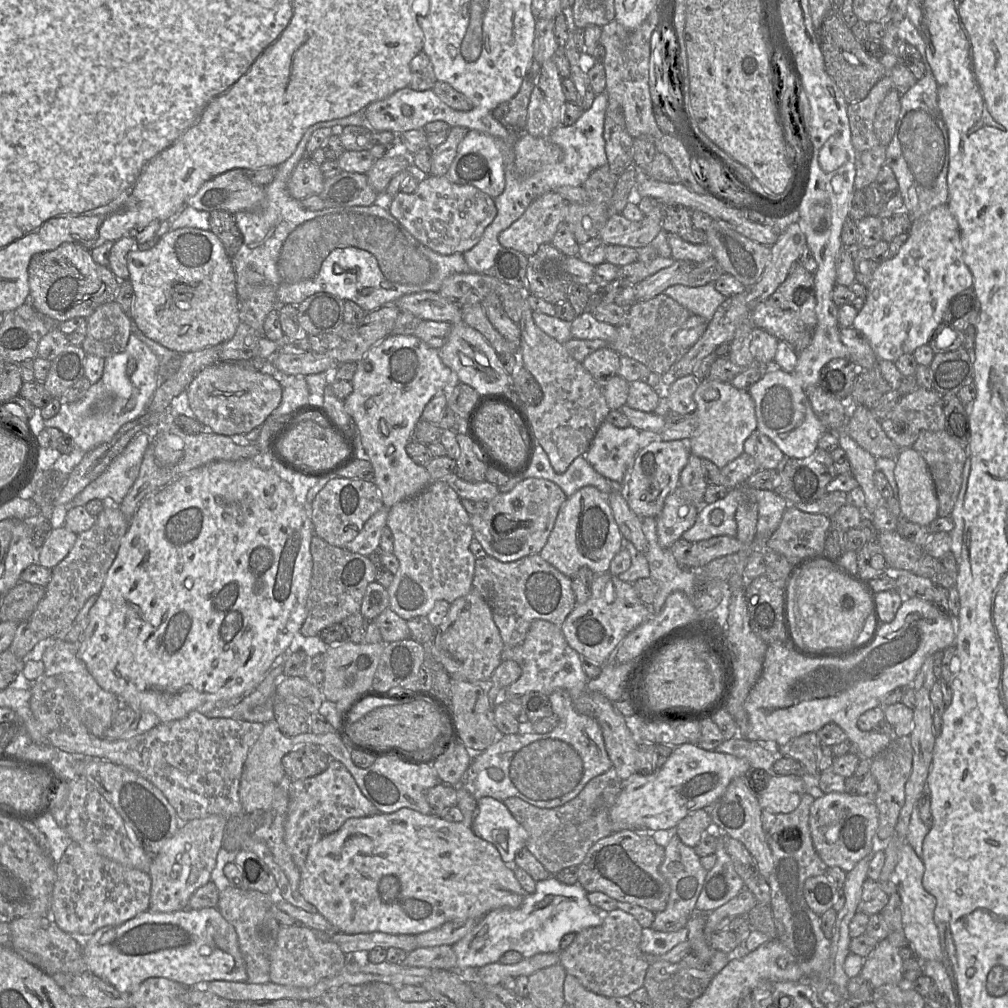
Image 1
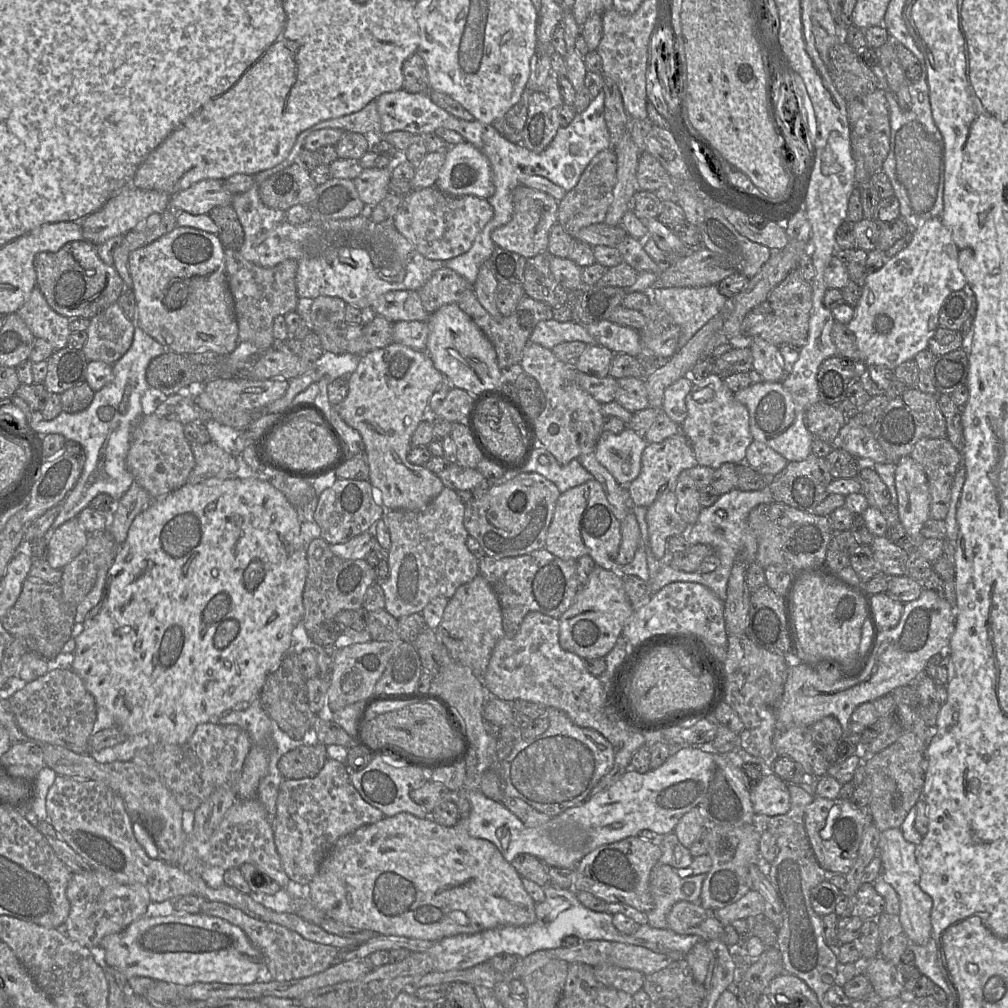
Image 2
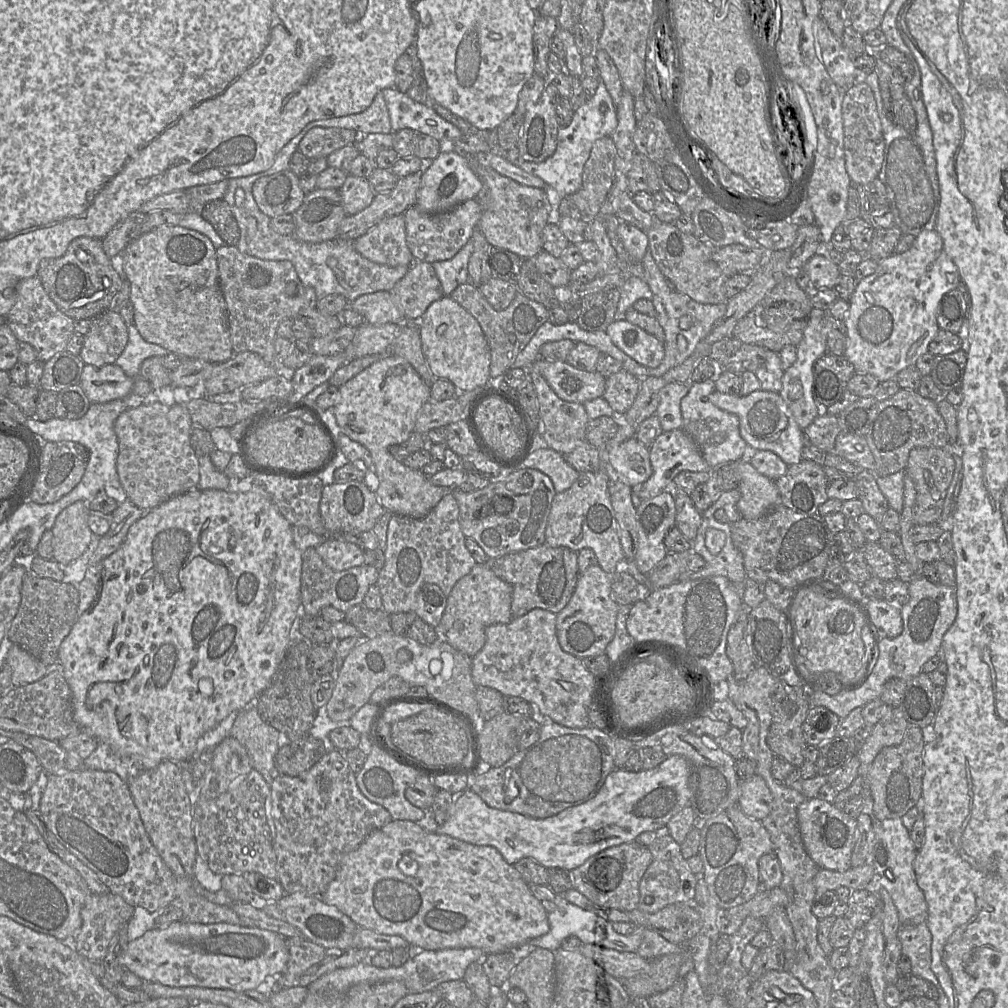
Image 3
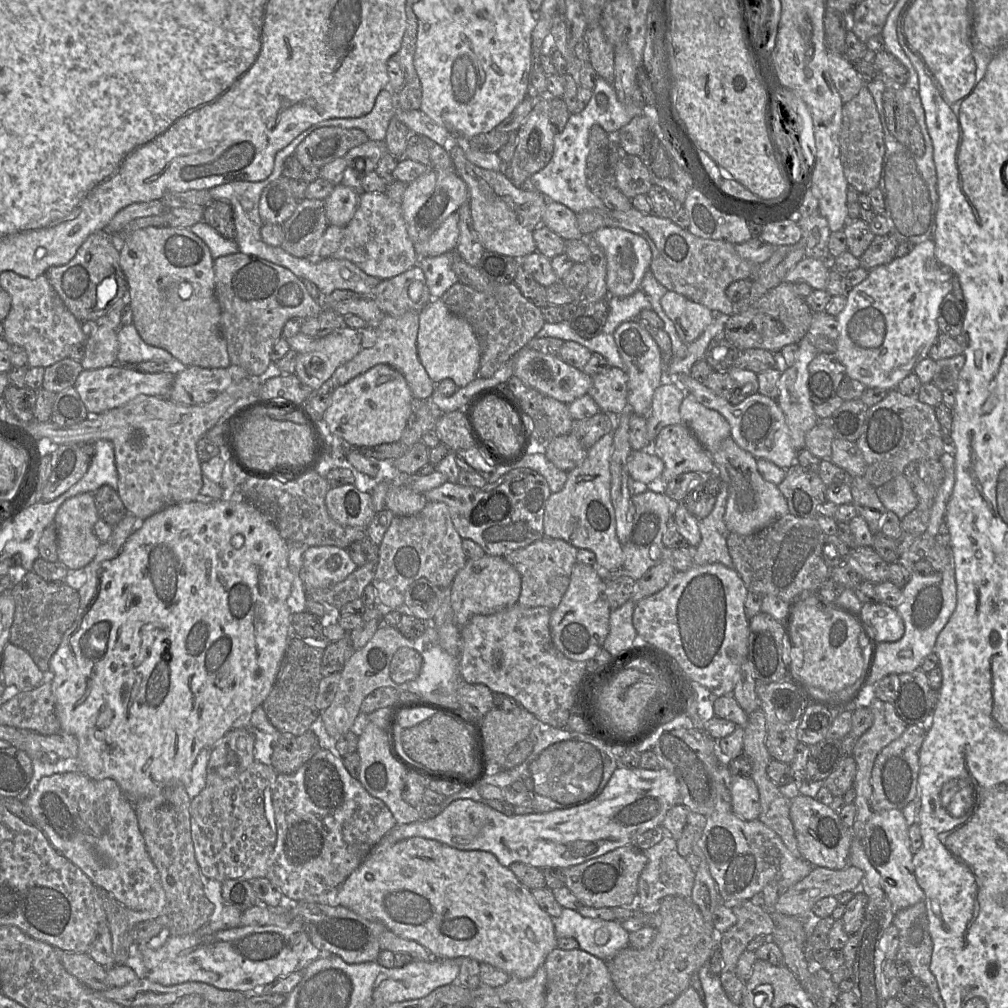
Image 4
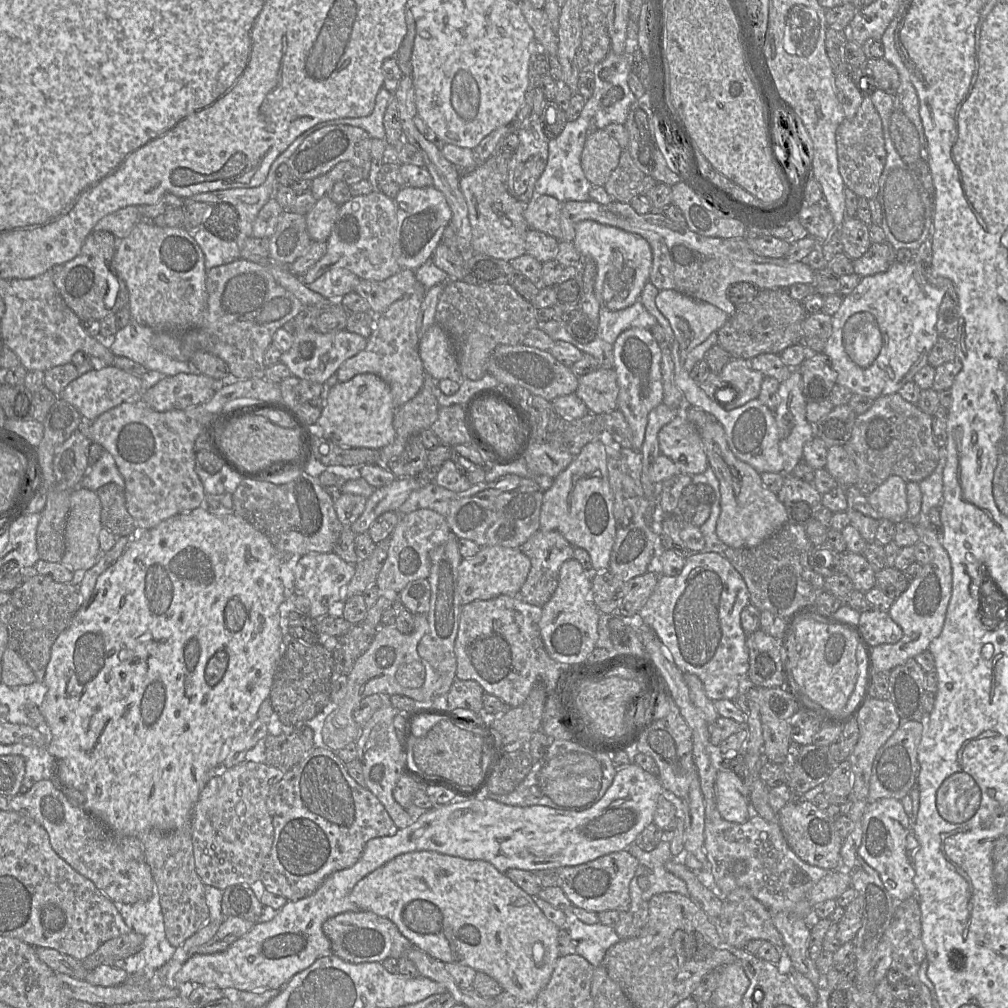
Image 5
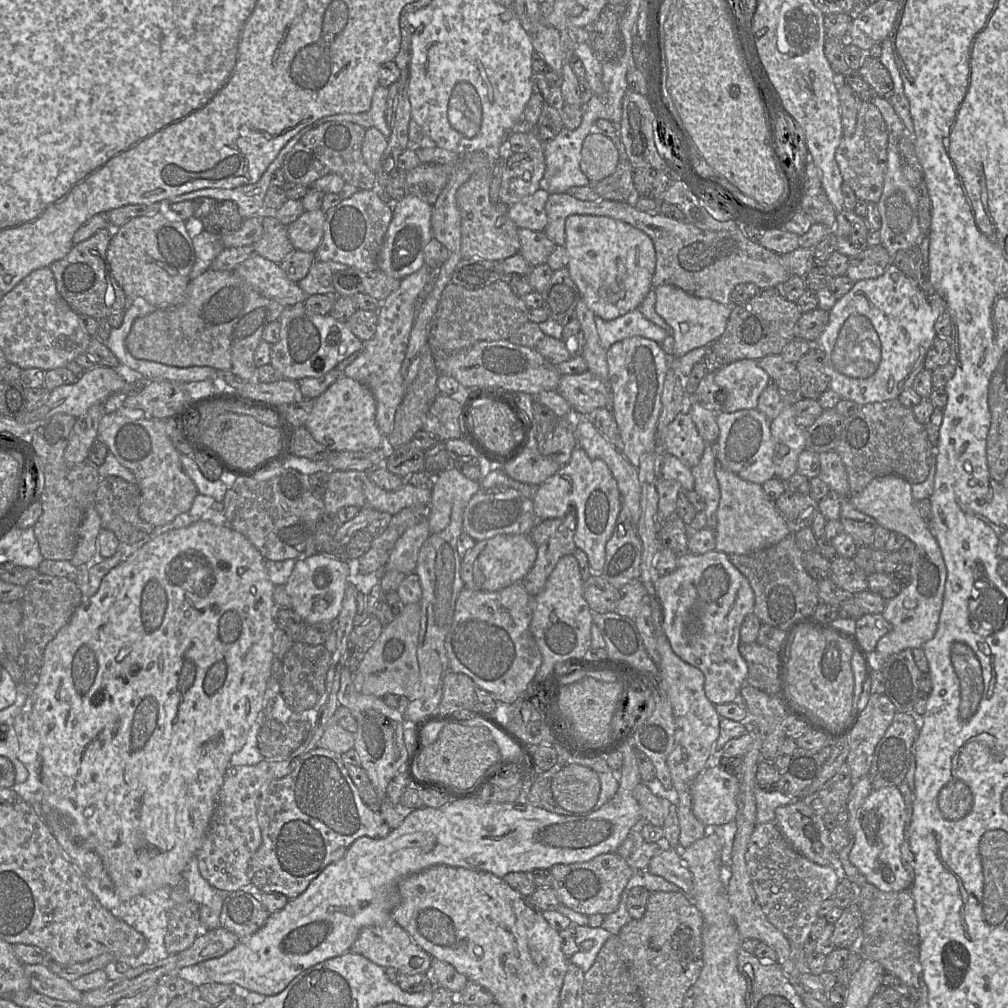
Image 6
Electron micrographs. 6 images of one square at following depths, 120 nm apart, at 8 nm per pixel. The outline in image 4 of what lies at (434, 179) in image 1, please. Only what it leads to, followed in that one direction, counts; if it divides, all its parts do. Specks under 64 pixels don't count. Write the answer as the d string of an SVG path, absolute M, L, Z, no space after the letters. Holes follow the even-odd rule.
M452 213L425 241L414 243L418 257L437 257L456 249L459 238L459 215Z

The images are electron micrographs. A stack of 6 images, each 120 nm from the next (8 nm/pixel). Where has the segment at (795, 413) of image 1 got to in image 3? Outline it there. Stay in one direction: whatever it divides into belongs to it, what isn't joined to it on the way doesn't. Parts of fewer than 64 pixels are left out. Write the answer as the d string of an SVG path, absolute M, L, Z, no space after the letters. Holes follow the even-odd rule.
M760 389L749 395L740 396L724 394L716 390L709 395L709 401L721 410L738 417L740 435L749 445L750 451L771 451L788 466L802 460L801 452L807 443L805 433L796 423L779 393Z

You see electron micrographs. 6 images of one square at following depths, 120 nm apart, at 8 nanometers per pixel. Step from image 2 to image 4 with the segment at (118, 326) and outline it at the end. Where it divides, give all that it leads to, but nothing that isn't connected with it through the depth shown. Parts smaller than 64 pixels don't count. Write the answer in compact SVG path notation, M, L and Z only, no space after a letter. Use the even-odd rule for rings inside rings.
M99 324L85 342L85 355L80 361L83 370L100 369L115 365L119 349L117 331Z

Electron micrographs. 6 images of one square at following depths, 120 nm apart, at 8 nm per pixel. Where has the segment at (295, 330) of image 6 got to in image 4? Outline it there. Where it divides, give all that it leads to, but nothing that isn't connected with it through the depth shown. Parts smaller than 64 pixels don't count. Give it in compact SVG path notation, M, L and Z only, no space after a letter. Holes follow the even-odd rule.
M343 327L316 340L316 349L307 353L298 353L295 375L312 390L319 389L341 365L353 359L360 351L372 348L376 343L376 328Z

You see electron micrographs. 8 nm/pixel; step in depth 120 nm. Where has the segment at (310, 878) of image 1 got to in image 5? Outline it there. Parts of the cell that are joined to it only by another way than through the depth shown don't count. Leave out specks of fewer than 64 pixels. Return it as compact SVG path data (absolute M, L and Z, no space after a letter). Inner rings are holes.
M435 851L404 853L358 881L350 899L361 911L373 912L393 922L413 946L435 959L466 965L488 974L525 1007L530 1007L548 984L560 957L560 928L546 918L533 896L484 860L464 859Z

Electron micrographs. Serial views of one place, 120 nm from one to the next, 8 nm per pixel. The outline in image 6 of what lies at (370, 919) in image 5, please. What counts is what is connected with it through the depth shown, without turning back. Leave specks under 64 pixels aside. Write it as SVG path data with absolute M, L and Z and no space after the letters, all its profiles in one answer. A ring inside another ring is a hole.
M398 924L362 928L350 951L405 974L426 973L432 958Z

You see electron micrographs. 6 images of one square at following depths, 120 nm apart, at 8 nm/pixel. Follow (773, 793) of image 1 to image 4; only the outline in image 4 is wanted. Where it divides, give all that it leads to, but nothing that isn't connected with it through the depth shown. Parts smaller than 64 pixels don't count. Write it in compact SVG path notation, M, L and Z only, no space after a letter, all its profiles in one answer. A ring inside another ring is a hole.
M730 775L727 787L731 792L732 810L741 819L752 821L760 814L760 798L758 788L750 778Z

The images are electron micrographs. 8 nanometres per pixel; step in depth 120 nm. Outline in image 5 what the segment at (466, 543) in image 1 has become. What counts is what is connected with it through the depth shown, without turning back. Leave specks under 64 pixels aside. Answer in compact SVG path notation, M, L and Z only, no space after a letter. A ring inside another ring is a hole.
M418 509L400 515L399 521L390 535L387 558L376 578L379 591L392 590L400 593L411 581L427 579L430 574L430 553L443 544L451 530L446 519L430 509Z

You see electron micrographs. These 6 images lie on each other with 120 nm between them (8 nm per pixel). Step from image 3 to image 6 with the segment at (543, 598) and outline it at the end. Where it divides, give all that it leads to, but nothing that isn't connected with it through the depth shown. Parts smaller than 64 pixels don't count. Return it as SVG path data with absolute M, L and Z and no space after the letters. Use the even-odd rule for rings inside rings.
M570 510L560 518L538 520L529 533L537 547L537 556L521 584L530 595L536 596L544 589L561 557L574 553L577 548L574 543L576 527L575 511Z

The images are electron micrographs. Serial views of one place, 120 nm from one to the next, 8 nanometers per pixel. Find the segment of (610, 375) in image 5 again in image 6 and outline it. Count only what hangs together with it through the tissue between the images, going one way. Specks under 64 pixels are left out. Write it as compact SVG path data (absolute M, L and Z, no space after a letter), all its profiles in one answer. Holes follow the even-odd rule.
M590 371L561 376L556 391L568 402L576 416L588 416L598 408L611 406L608 382Z

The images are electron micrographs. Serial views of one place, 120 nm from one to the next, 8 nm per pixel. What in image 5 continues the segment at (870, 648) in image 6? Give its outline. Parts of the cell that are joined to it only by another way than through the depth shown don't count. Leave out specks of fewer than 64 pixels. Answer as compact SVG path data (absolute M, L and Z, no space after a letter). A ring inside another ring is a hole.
M865 611L860 614L857 626L871 647L894 644L903 636L901 627L891 618L889 611Z

